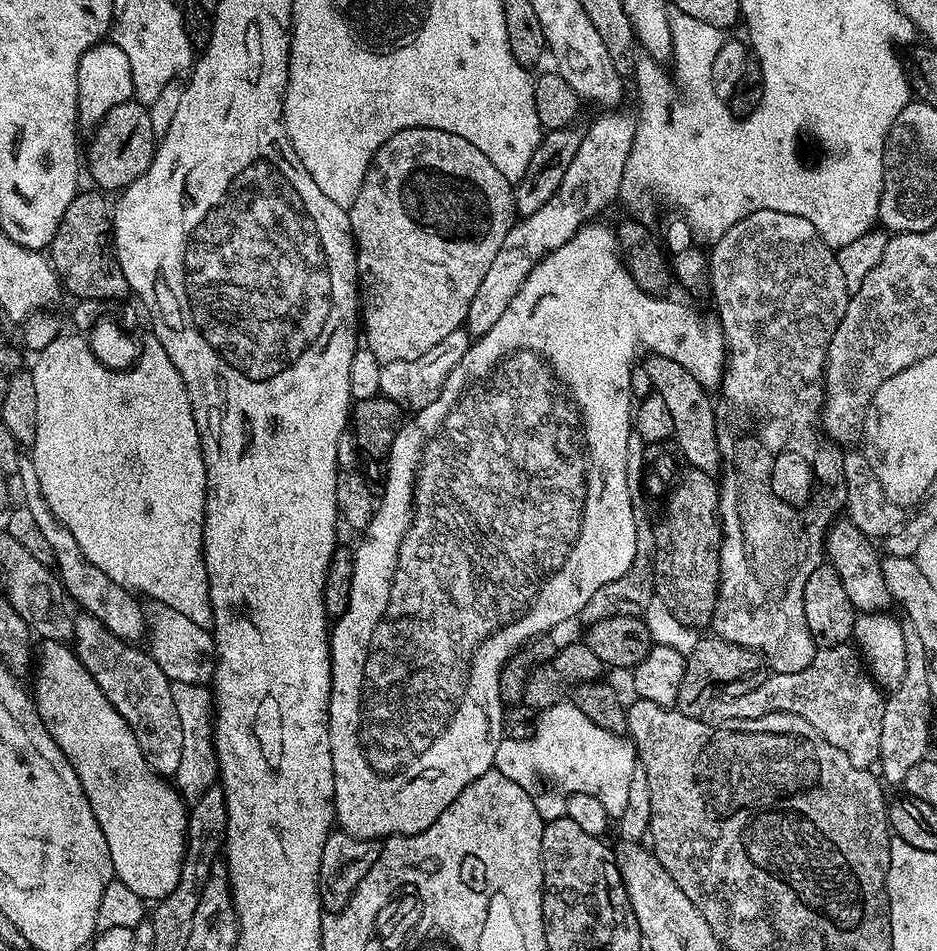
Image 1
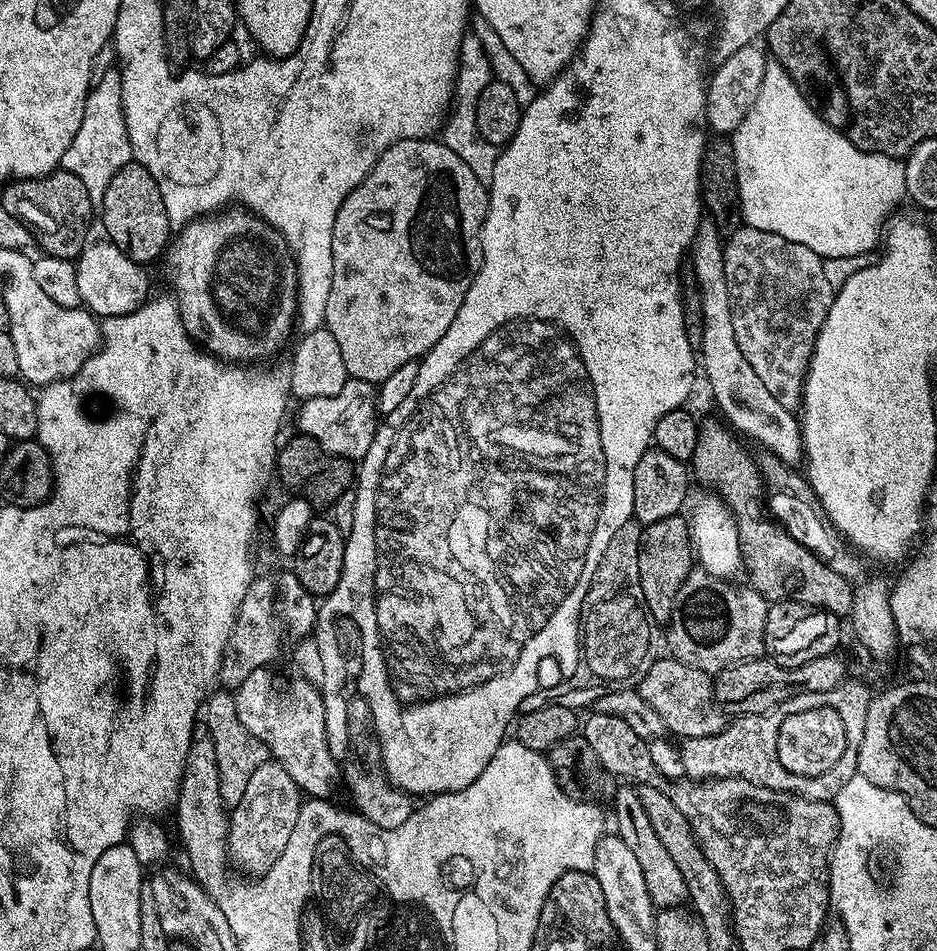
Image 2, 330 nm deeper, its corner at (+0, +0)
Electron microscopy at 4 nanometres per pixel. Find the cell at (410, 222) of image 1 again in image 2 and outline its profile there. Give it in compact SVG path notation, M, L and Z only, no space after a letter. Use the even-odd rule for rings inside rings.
M436 138L419 140L397 140L378 158L378 162L370 170L370 174L347 196L334 218L332 231L332 257L334 258L334 274L330 282L330 298L326 298L326 314L324 327L334 334L338 347L342 349L342 362L346 362L349 377L354 380L365 380L368 384L379 386L394 370L419 361L436 345L438 338L450 330L450 322L458 318L458 310L462 310L462 302L466 298L466 290L474 282L484 261L480 232L484 228L484 219L488 213L488 188L470 166L466 164L447 145Z

